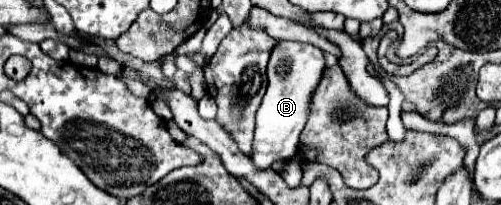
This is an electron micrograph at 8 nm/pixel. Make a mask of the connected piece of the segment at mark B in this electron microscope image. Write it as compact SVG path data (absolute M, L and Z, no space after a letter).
M280 40L270 52L268 90L256 114L256 134L252 146L252 162L256 168L270 168L276 160L290 160L298 150L298 136L310 116L312 94L324 74L324 52L312 44Z

